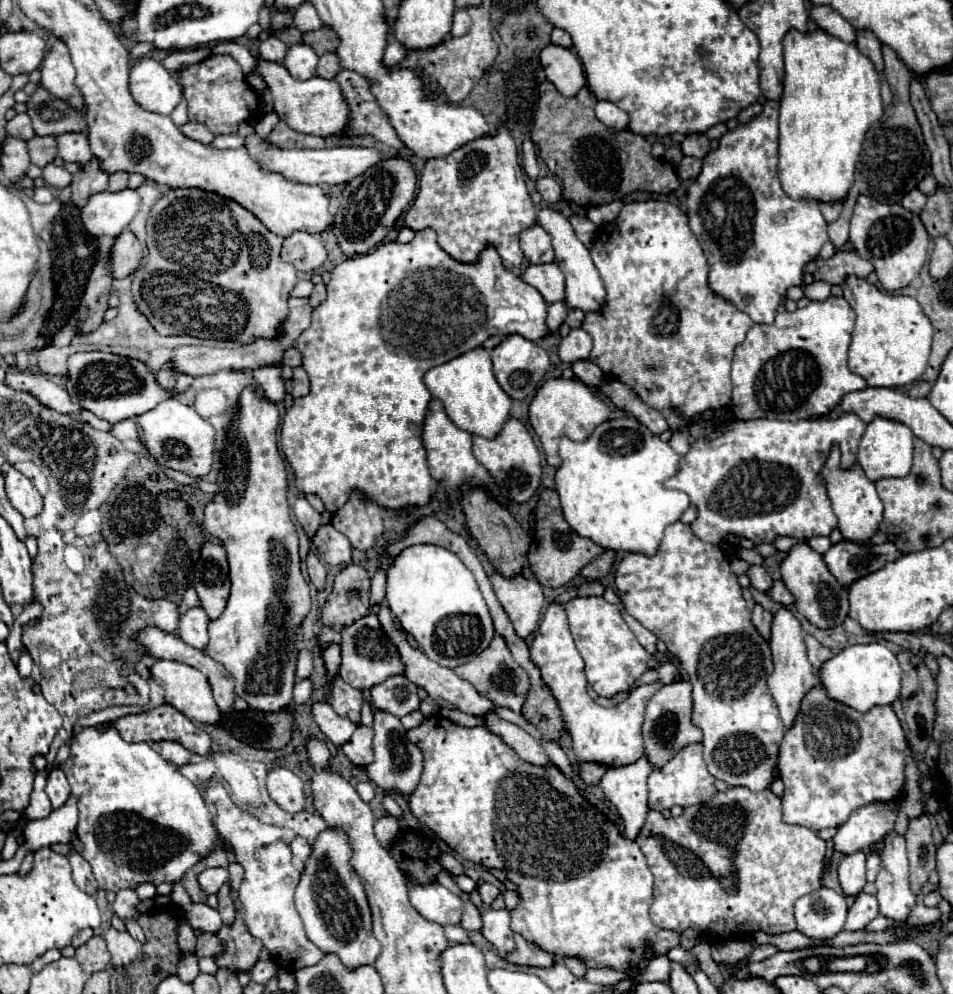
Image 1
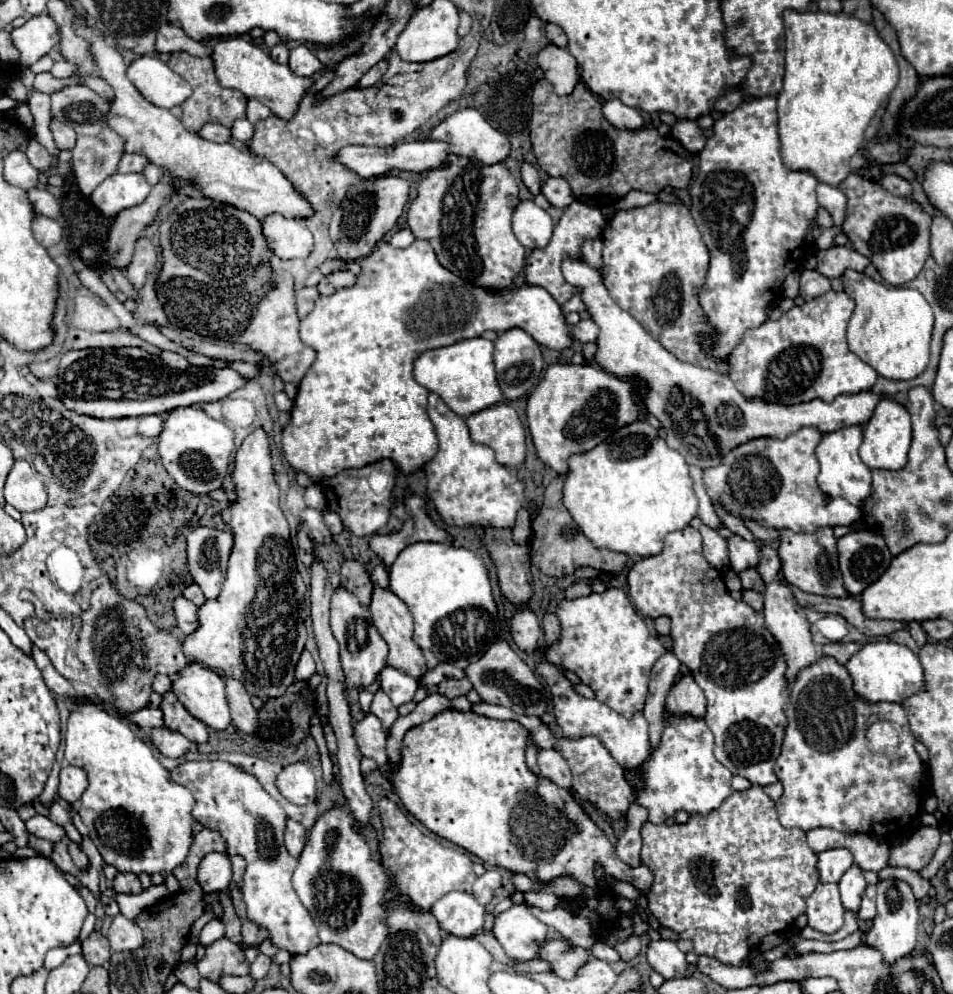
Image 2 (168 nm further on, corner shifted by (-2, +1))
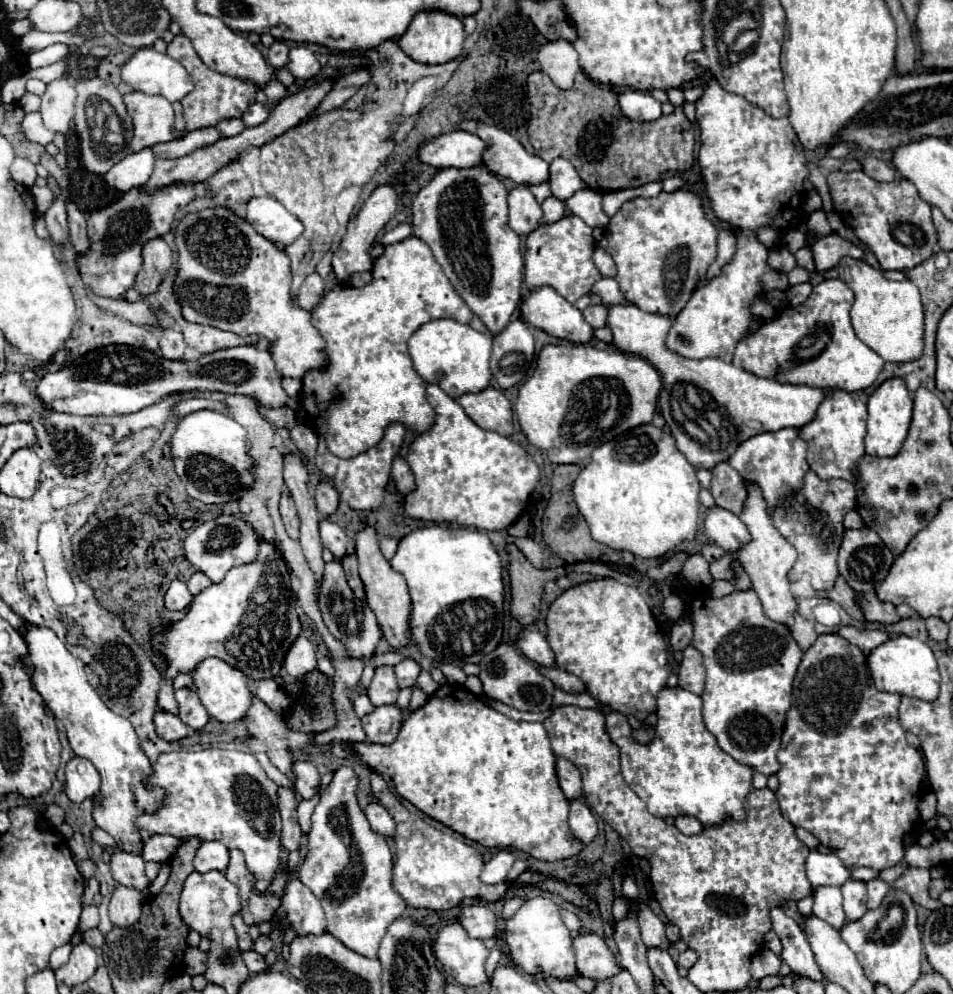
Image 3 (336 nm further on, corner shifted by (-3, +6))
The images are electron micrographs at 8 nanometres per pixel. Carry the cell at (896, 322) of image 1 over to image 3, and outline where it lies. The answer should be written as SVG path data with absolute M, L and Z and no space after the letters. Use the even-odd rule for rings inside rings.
M850 256L842 258L836 270L854 292L850 316L858 338L868 344L874 352L878 352L886 362L916 360L924 350L924 308L920 302L918 288L910 280L888 280L878 268L870 266L864 260L854 260Z

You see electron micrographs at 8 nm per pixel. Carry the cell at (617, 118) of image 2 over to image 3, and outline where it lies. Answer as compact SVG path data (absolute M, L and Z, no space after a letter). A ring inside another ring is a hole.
M624 90L620 94L620 108L634 122L648 122L662 116L662 102L646 90Z

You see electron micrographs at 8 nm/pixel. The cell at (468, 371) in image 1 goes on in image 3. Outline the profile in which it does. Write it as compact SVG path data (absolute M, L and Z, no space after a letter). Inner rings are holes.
M434 318L422 324L408 340L414 370L430 384L438 384L448 396L458 398L464 392L480 392L490 384L492 336L482 334L454 318Z

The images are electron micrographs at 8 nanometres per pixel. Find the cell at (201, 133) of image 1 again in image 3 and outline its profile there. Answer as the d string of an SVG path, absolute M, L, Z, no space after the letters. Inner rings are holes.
M222 120L216 128L222 132L222 136L236 136L236 134L240 134L246 126L244 126L242 120Z

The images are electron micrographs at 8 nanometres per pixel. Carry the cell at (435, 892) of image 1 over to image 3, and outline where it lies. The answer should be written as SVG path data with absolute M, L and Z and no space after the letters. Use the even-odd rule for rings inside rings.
M484 904L464 906L460 912L460 924L472 938L494 938L496 936L496 916Z

